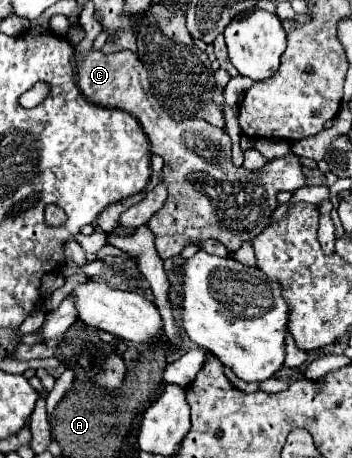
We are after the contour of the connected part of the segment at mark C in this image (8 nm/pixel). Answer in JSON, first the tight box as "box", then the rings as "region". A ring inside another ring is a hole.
{"box":[75,49,305,259],"region":[[[89,49],[87,53],[75,51],[75,61],[77,61],[77,75],[79,75],[79,89],[81,93],[95,105],[101,107],[113,107],[113,109],[123,109],[131,113],[143,133],[149,139],[151,153],[159,155],[165,159],[165,169],[163,169],[163,181],[167,185],[169,197],[167,203],[151,217],[149,229],[155,235],[155,247],[161,259],[169,259],[177,253],[183,251],[189,243],[199,243],[205,239],[215,239],[221,245],[225,245],[227,251],[237,251],[241,249],[243,243],[251,243],[259,233],[263,233],[269,223],[271,223],[271,213],[277,209],[277,193],[279,191],[295,191],[305,185],[305,175],[301,171],[299,157],[289,153],[277,159],[267,161],[261,169],[249,171],[245,167],[235,167],[231,161],[231,139],[227,131],[209,125],[203,119],[183,119],[175,121],[169,117],[169,113],[157,103],[157,99],[151,93],[151,85],[147,79],[147,71],[143,63],[137,59],[135,53],[131,51],[115,51],[115,53],[101,53],[95,49]]]}

